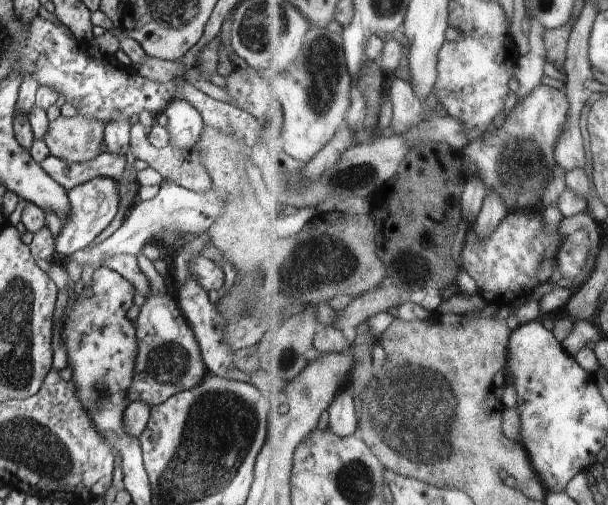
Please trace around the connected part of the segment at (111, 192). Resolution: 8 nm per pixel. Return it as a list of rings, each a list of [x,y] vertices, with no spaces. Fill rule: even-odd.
[[[98,175],[67,191],[70,201],[70,215],[63,222],[61,231],[56,237],[55,250],[62,255],[76,255],[77,251],[84,250],[116,217],[119,196],[116,183],[107,175]]]

